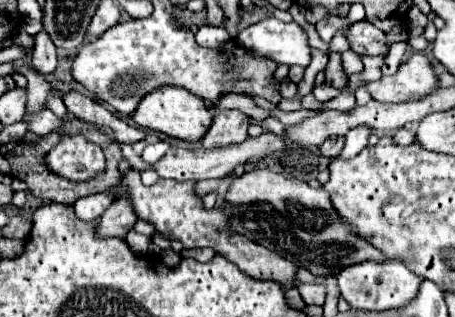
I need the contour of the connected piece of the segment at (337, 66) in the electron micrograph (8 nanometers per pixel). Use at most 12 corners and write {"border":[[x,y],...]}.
{"border":[[330,54],[325,84],[342,88],[348,76],[342,68],[342,54]]}

